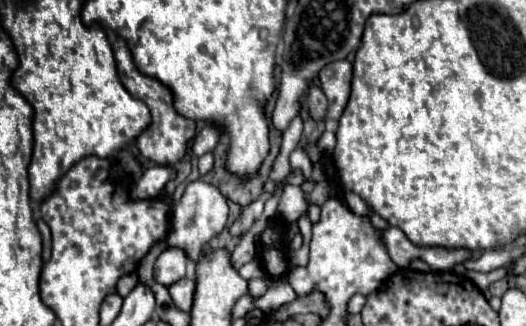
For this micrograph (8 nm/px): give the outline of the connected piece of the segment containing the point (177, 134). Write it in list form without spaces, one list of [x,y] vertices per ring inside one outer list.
[[[115,38],[113,40],[113,52],[115,52],[115,60],[117,60],[117,70],[119,70],[119,80],[121,84],[127,88],[127,92],[145,102],[147,108],[151,110],[151,126],[137,138],[135,146],[139,148],[141,156],[157,162],[157,164],[177,164],[183,156],[185,156],[185,150],[187,150],[187,142],[195,136],[195,122],[193,120],[187,120],[183,116],[179,116],[173,108],[173,96],[169,92],[169,88],[165,88],[163,84],[159,84],[159,80],[155,78],[149,78],[149,76],[143,76],[133,60],[131,60],[131,52],[127,52],[127,44],[123,44],[123,38]]]

